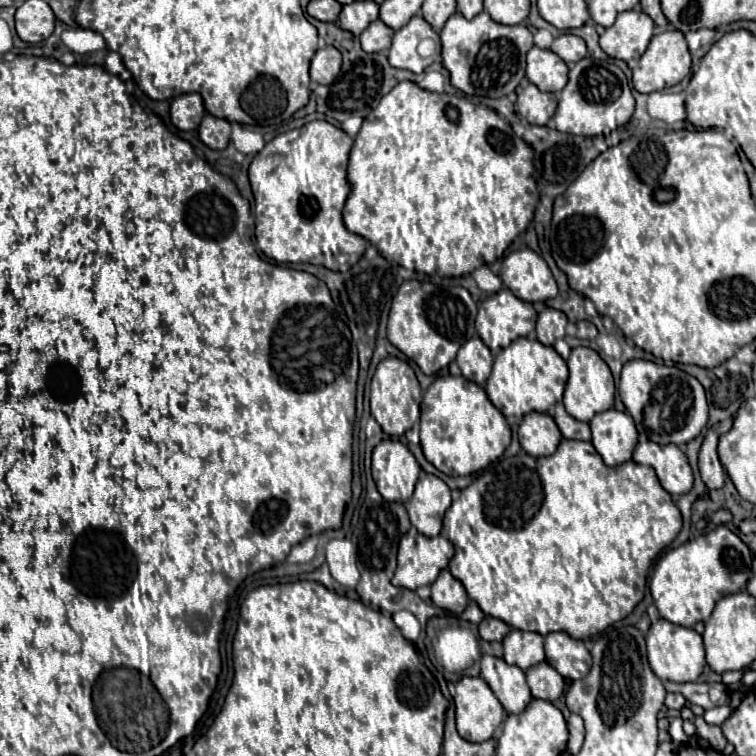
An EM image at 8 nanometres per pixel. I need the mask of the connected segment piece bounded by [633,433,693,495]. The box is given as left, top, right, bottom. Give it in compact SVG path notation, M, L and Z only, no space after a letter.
M640 433L633 451L633 461L653 467L663 489L671 495L689 493L693 487L693 473L689 461L685 453L673 443L659 445L653 443L645 433Z

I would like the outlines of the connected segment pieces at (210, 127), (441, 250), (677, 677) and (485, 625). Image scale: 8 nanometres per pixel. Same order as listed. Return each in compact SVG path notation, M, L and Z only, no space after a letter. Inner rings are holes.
M205 115L199 125L201 141L211 149L225 149L231 135L231 123L227 119L219 119L213 115Z
M403 81L397 87L393 87L375 107L375 111L365 117L363 127L359 129L353 149L349 153L349 167L347 167L347 181L349 181L349 197L343 207L343 221L349 231L365 237L369 243L373 243L379 253L387 261L395 261L403 265L405 269L413 269L427 275L441 275L441 277L461 277L473 273L481 265L491 265L499 257L503 257L505 249L511 245L511 241L525 231L529 221L533 219L535 207L539 203L539 191L536 179L533 179L533 147L517 137L511 129L511 125L501 119L493 109L475 105L467 101L465 97L451 95L451 93L431 93L421 89L413 81Z
M659 619L657 623L649 627L649 633L647 633L647 659L649 659L653 673L661 681L675 681L675 683L697 681L705 667L703 639L695 629L679 627L665 619Z
M485 617L478 625L479 636L485 641L501 641L509 631L511 627L507 623L503 623L501 619L495 619L495 617Z

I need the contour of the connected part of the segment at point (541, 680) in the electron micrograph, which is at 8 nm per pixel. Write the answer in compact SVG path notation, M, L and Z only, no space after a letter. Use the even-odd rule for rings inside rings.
M537 663L535 667L529 667L525 671L527 683L531 687L531 693L535 699L545 699L545 701L555 701L563 695L565 681L563 677L547 663Z

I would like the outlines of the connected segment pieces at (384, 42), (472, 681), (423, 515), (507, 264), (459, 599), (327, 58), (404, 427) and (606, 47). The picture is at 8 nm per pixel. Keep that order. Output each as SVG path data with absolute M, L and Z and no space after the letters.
M375 19L363 33L361 33L361 47L367 53L375 53L375 51L389 51L391 47L391 39L393 39L393 29L387 27L381 19Z
M461 677L455 685L457 731L463 739L481 743L493 737L503 721L503 705L481 677Z
M423 475L417 485L413 497L405 503L411 523L419 533L427 537L435 537L441 531L443 513L451 505L451 493L443 479L435 475Z
M531 249L509 253L503 259L499 277L507 289L529 303L547 301L557 295L557 283L547 263Z
M443 569L437 581L431 585L431 599L437 607L451 613L461 613L469 603L465 587L449 573L449 569Z
M327 45L319 49L311 61L311 81L329 85L339 75L339 69L341 69L341 53L335 47Z
M397 357L383 359L371 379L371 415L377 415L377 423L387 435L401 437L419 421L419 403L421 403L421 389L415 377L415 371L407 361Z
M641 9L623 11L601 35L601 49L613 59L639 59L653 37L653 27L653 19Z

